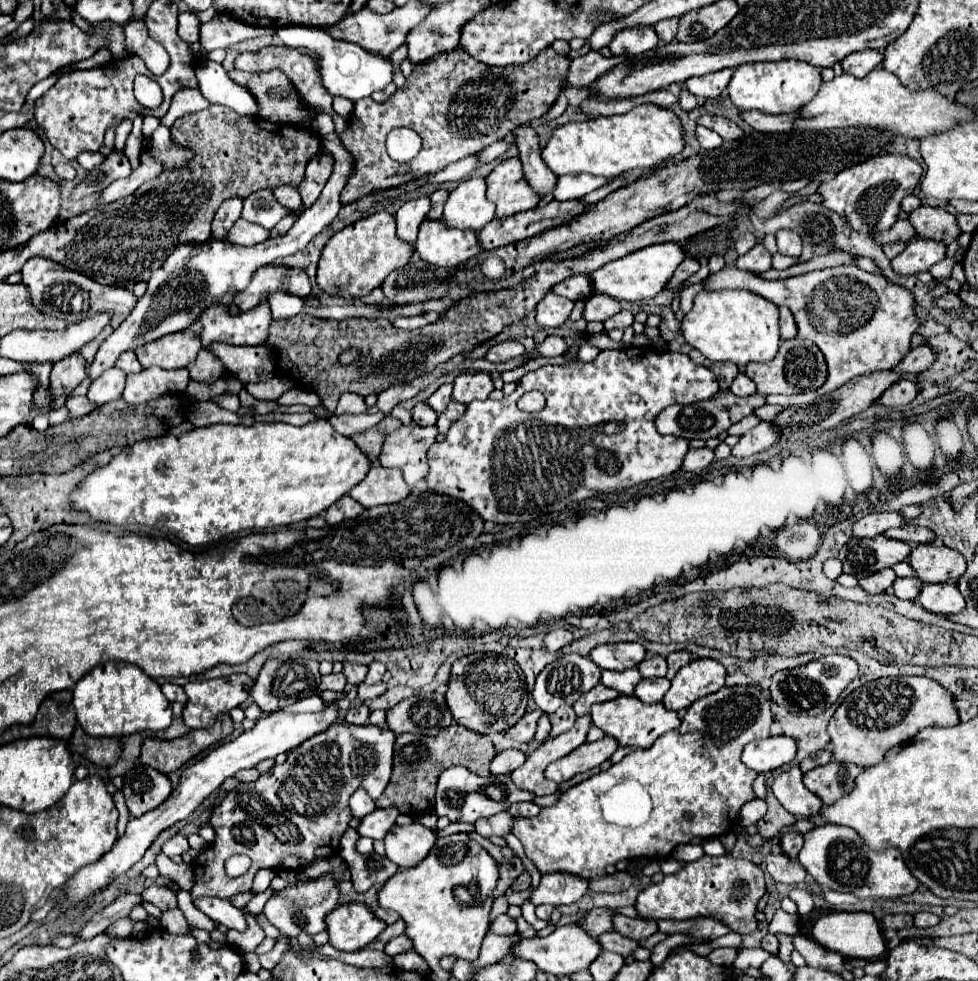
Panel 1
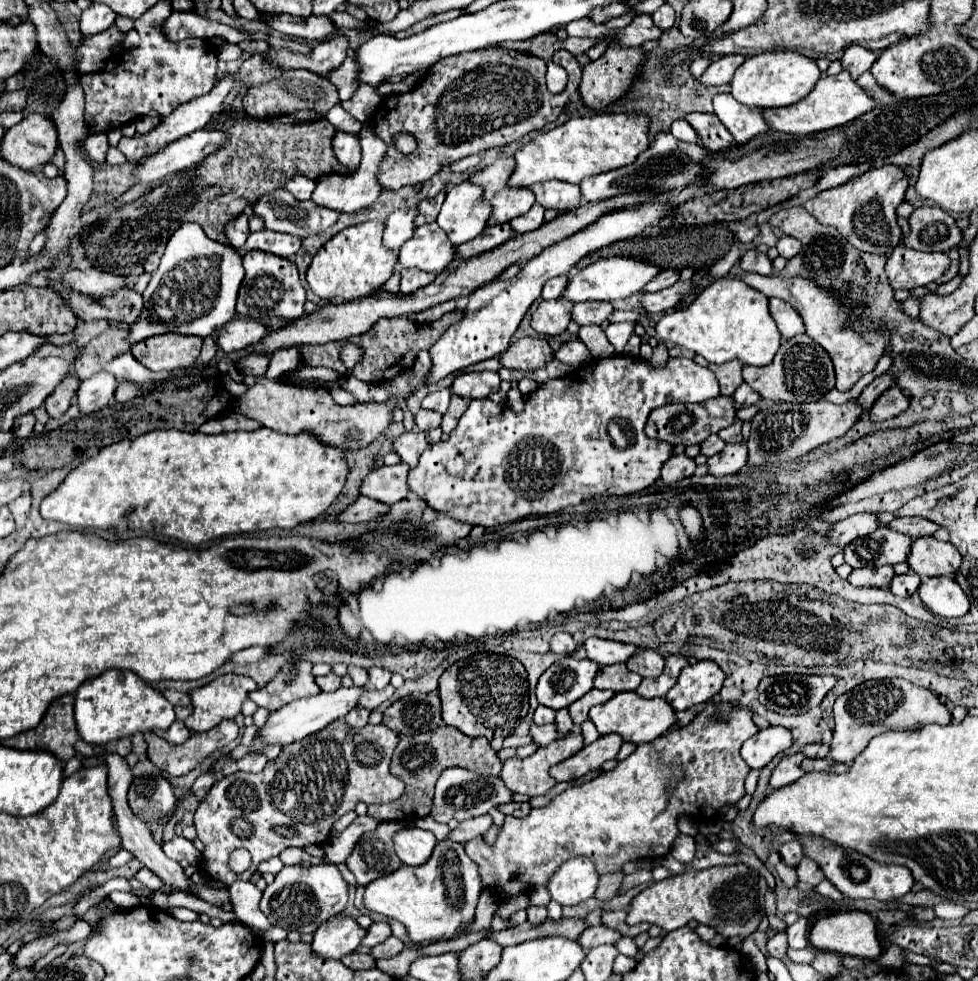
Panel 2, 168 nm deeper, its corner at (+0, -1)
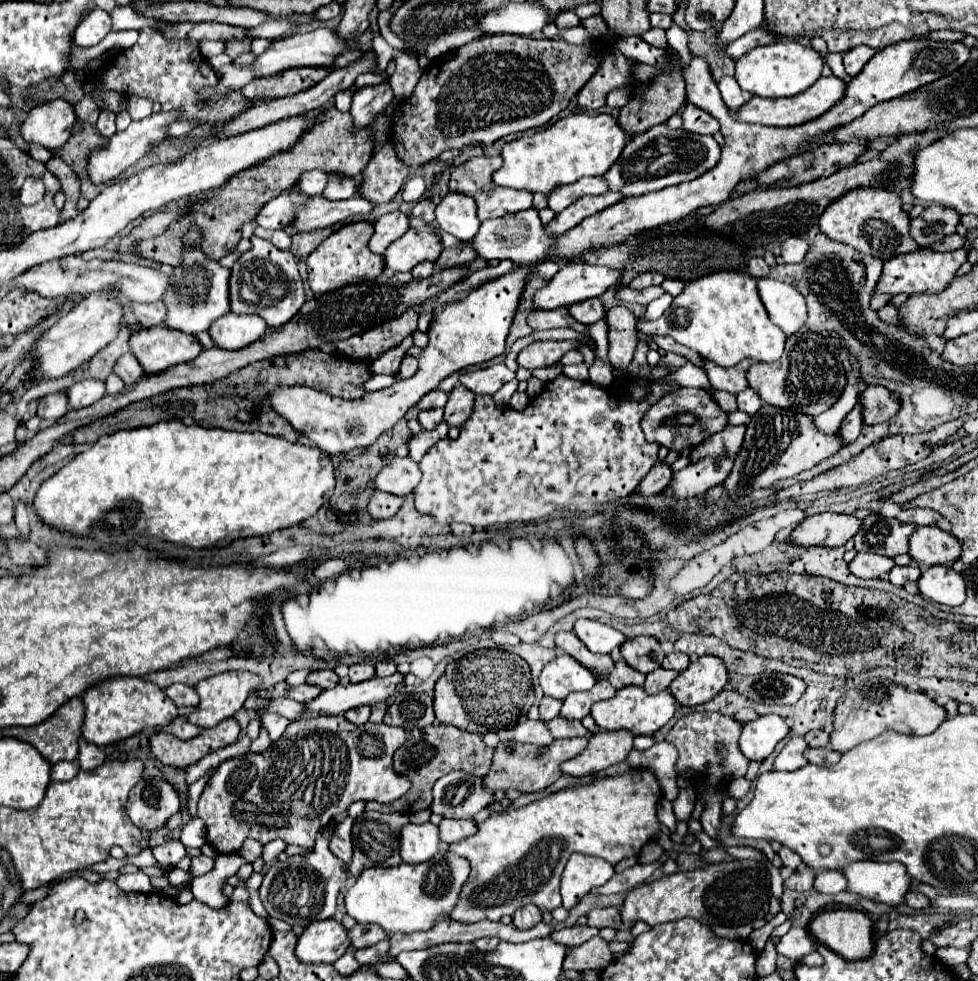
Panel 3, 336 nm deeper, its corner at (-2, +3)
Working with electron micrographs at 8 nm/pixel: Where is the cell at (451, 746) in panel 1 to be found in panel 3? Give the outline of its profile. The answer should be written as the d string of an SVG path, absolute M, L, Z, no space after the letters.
M432 724L432 726L426 726L424 730L412 730L408 734L408 740L394 754L394 772L406 776L412 782L412 788L408 790L408 794L404 794L402 798L390 802L390 804L366 802L366 810L376 810L376 812L384 812L384 814L392 814L392 812L412 814L416 810L428 808L432 804L432 786L434 786L436 778L442 778L444 774L448 774L452 770L462 770L462 772L468 772L474 776L484 776L484 774L488 774L492 754L494 754L494 748L488 748L482 742L480 734L462 732L456 726Z

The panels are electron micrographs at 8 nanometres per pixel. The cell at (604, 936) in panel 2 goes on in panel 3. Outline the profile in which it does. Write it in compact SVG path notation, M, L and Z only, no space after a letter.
M572 926L572 928L562 928L562 930L554 930L548 938L552 938L554 942L560 942L568 948L572 946L580 946L586 940L590 940L592 936L598 934L598 928L590 928L590 926Z

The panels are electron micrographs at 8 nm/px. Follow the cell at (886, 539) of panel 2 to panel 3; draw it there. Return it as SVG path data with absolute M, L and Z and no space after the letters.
M870 514L862 520L862 526L854 536L854 546L858 552L874 552L894 558L908 552L908 538L912 532L912 524L904 524L896 518L884 518L880 514Z

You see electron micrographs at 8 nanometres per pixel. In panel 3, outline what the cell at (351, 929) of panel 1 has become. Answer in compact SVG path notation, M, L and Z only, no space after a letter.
M336 920L310 922L298 936L296 958L300 962L334 964L348 950L348 932Z

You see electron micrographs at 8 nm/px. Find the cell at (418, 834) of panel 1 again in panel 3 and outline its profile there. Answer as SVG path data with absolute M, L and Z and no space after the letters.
M432 822L406 824L400 832L400 856L406 864L428 862L438 852L438 826Z

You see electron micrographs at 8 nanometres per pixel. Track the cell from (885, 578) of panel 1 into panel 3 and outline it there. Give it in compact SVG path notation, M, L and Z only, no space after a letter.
M860 552L854 556L854 560L848 564L848 570L858 578L888 578L888 572L892 570L894 560L872 554L872 552Z

